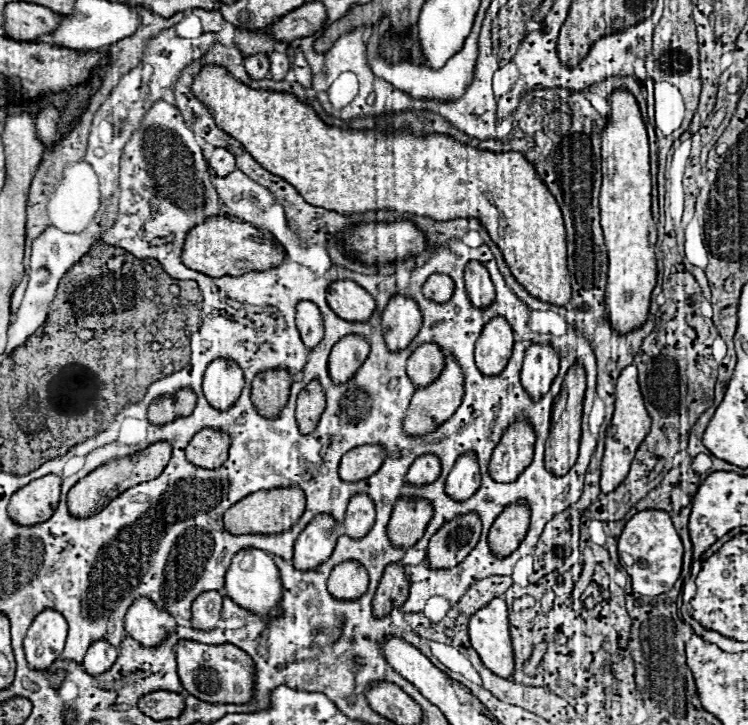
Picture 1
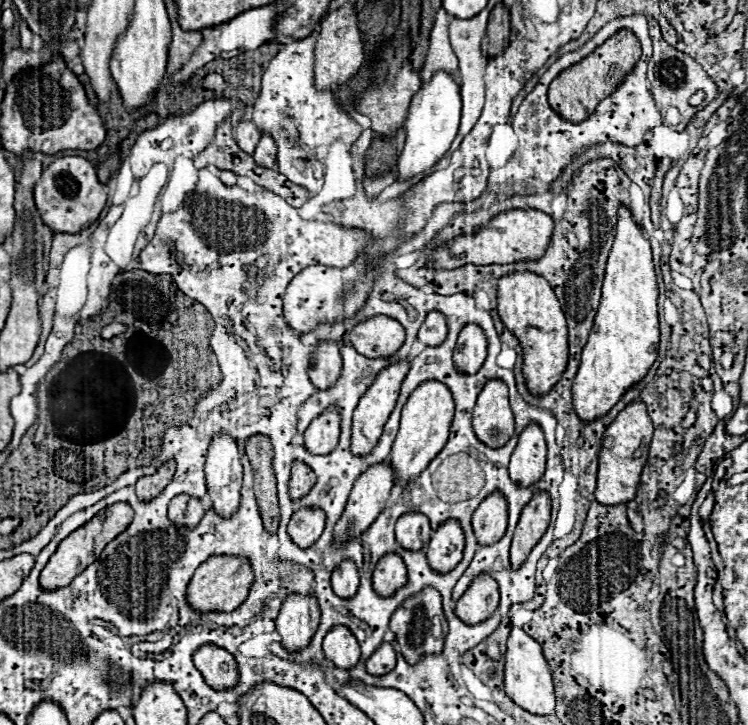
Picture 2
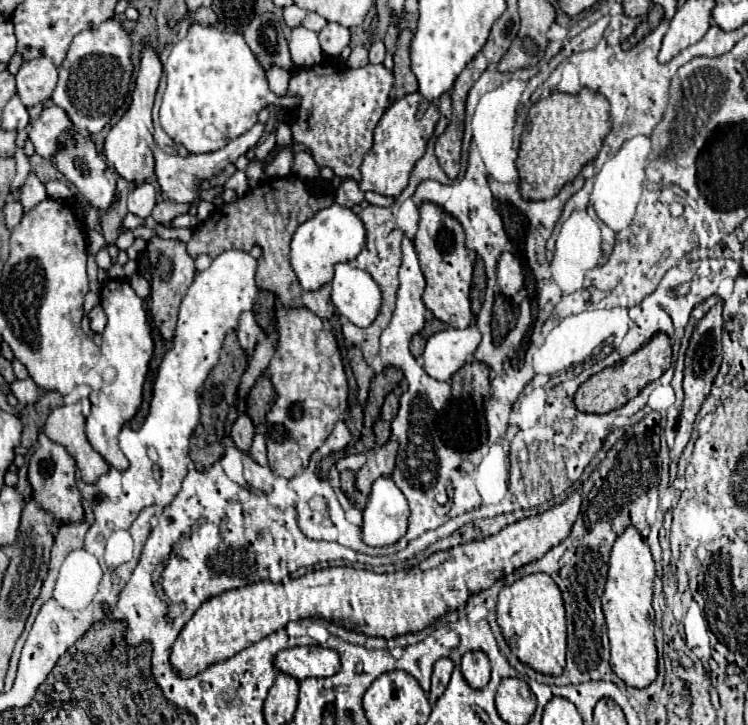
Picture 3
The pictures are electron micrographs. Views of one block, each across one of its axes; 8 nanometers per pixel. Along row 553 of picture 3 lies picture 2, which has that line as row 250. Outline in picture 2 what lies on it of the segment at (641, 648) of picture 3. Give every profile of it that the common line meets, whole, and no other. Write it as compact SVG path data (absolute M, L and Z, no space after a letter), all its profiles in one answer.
M620 206L616 240L605 268L602 300L582 352L578 374L572 380L572 404L582 424L606 416L624 396L624 392L638 384L652 368L658 354L656 300L658 284L650 242L632 220L632 214Z

